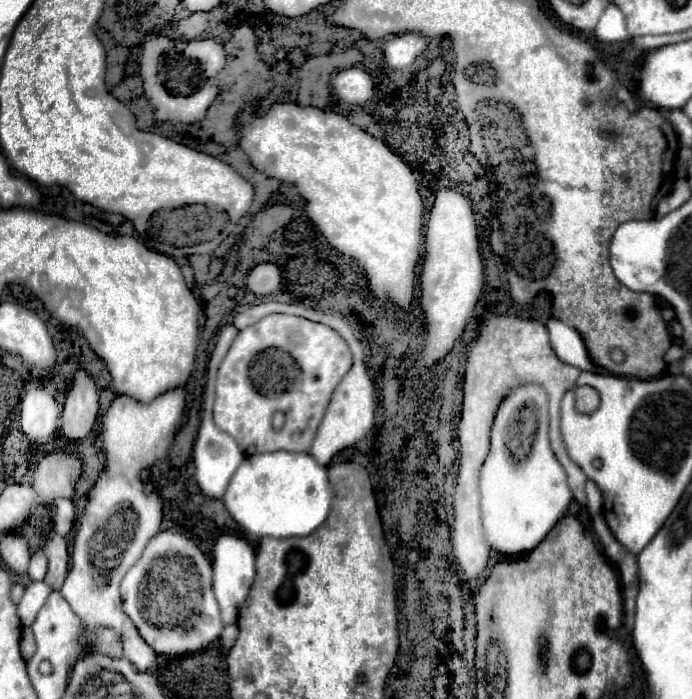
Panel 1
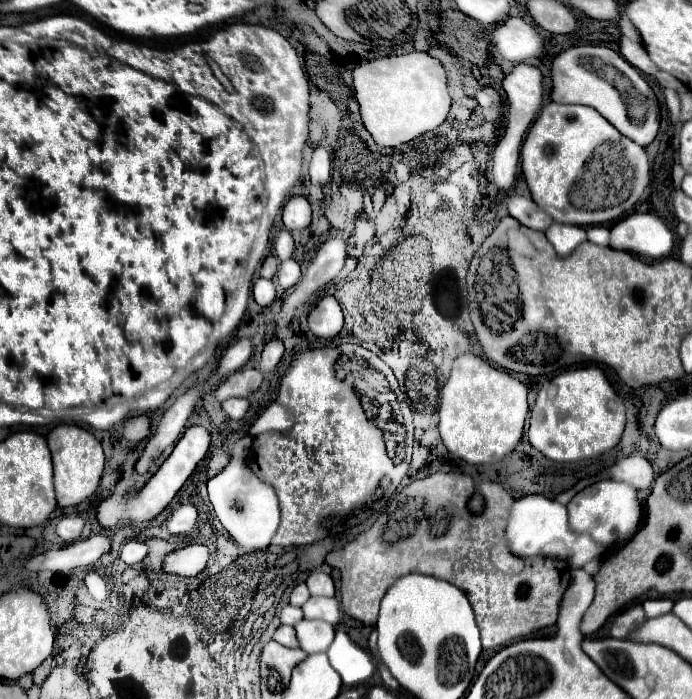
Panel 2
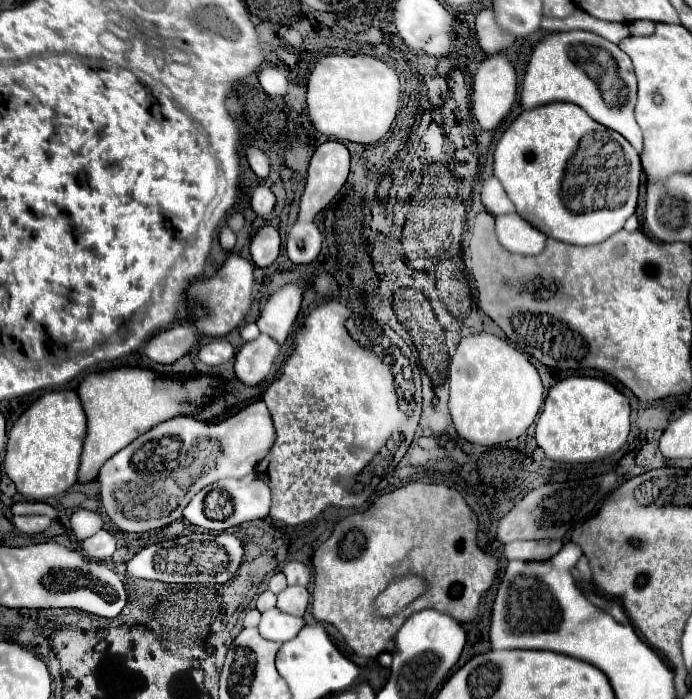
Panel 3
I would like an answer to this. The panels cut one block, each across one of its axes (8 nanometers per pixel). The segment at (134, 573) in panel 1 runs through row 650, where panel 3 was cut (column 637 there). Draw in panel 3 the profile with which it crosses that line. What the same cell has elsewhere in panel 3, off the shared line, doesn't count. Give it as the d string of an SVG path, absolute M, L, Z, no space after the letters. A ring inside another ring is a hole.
M568 102L524 110L502 134L494 150L494 176L502 182L516 212L546 236L576 246L604 242L622 230L624 222L636 210L640 174L640 156L626 138L592 120L580 106Z

